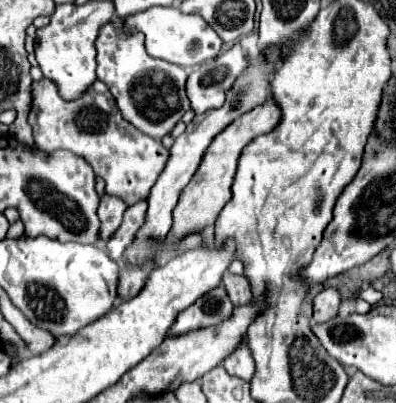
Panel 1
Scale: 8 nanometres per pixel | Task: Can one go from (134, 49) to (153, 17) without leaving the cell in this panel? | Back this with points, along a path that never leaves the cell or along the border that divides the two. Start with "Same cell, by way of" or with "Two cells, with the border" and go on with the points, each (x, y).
Two cells, with the border (122, 18), (120, 30), (123, 32), (123, 35), (141, 32), (142, 36), (145, 36), (146, 52), (151, 57), (168, 61), (172, 64)

